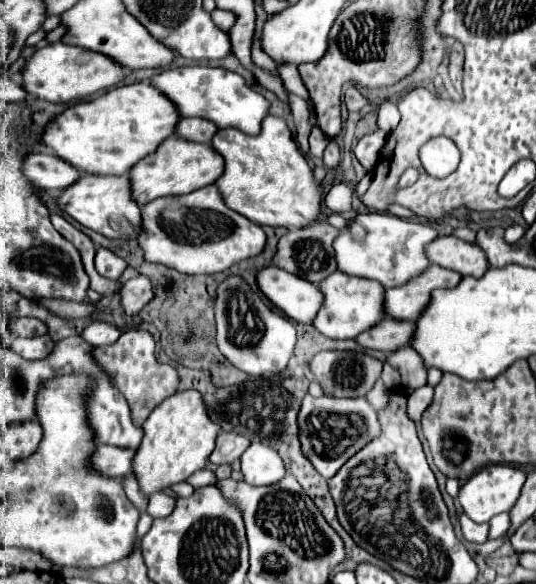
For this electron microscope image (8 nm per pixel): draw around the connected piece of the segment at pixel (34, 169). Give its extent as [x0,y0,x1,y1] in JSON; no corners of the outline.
[21,153,81,189]

